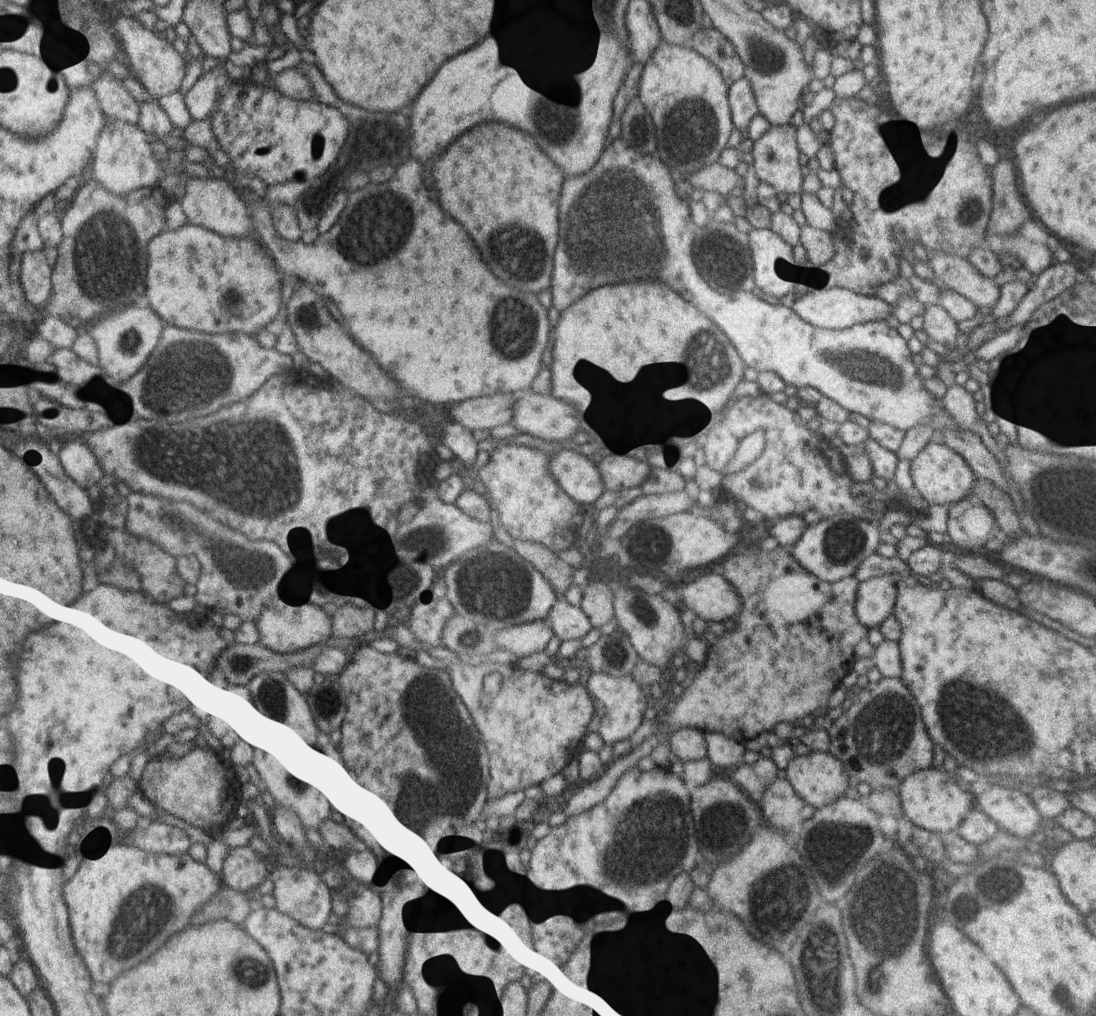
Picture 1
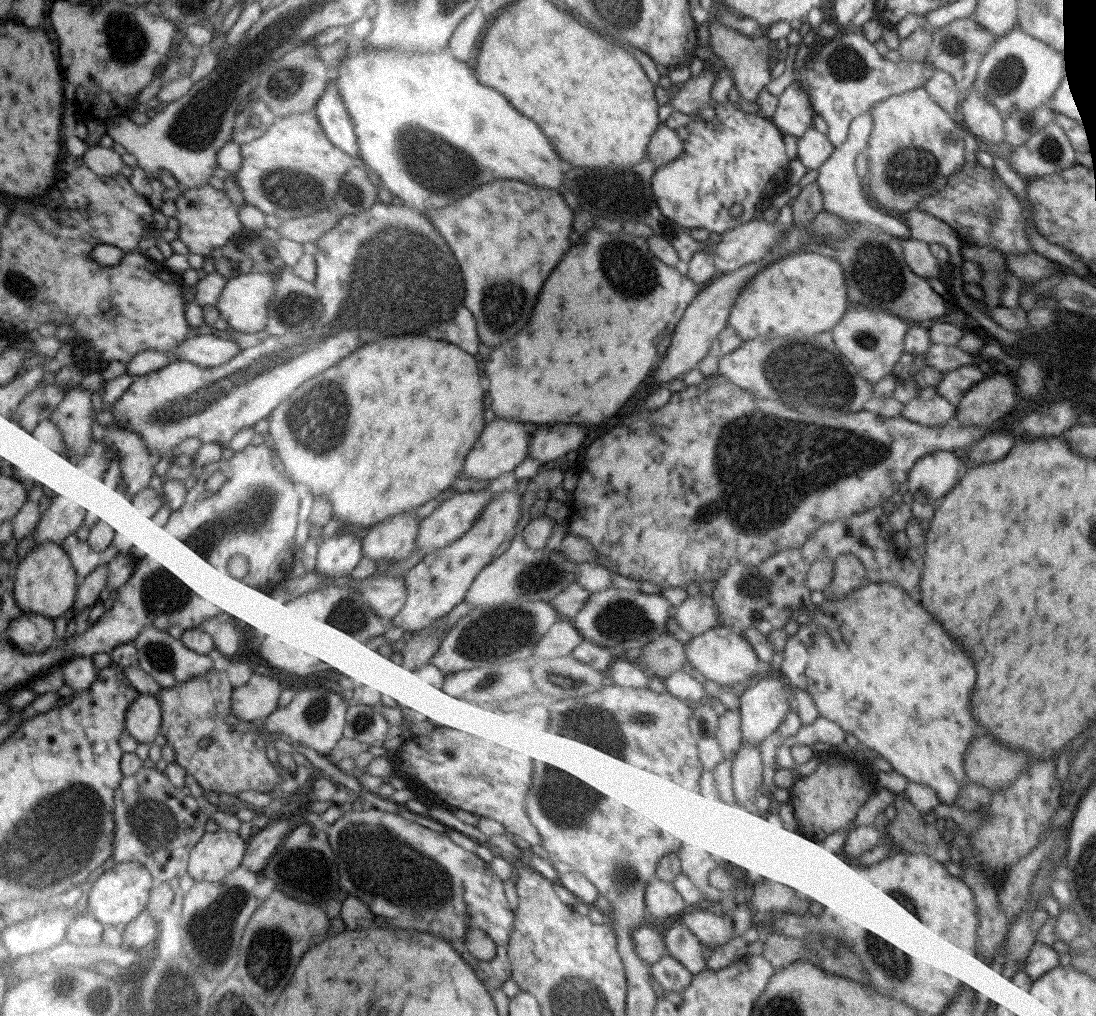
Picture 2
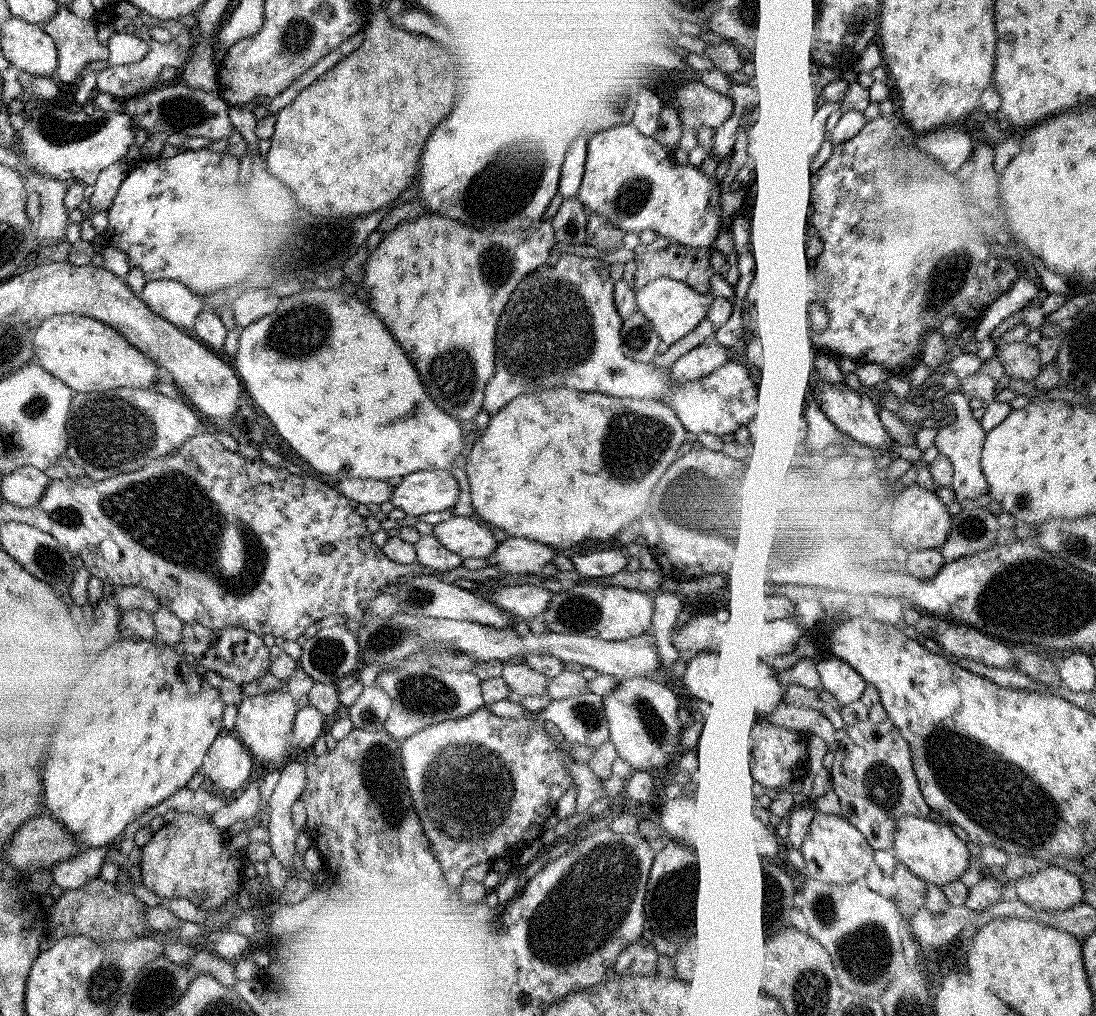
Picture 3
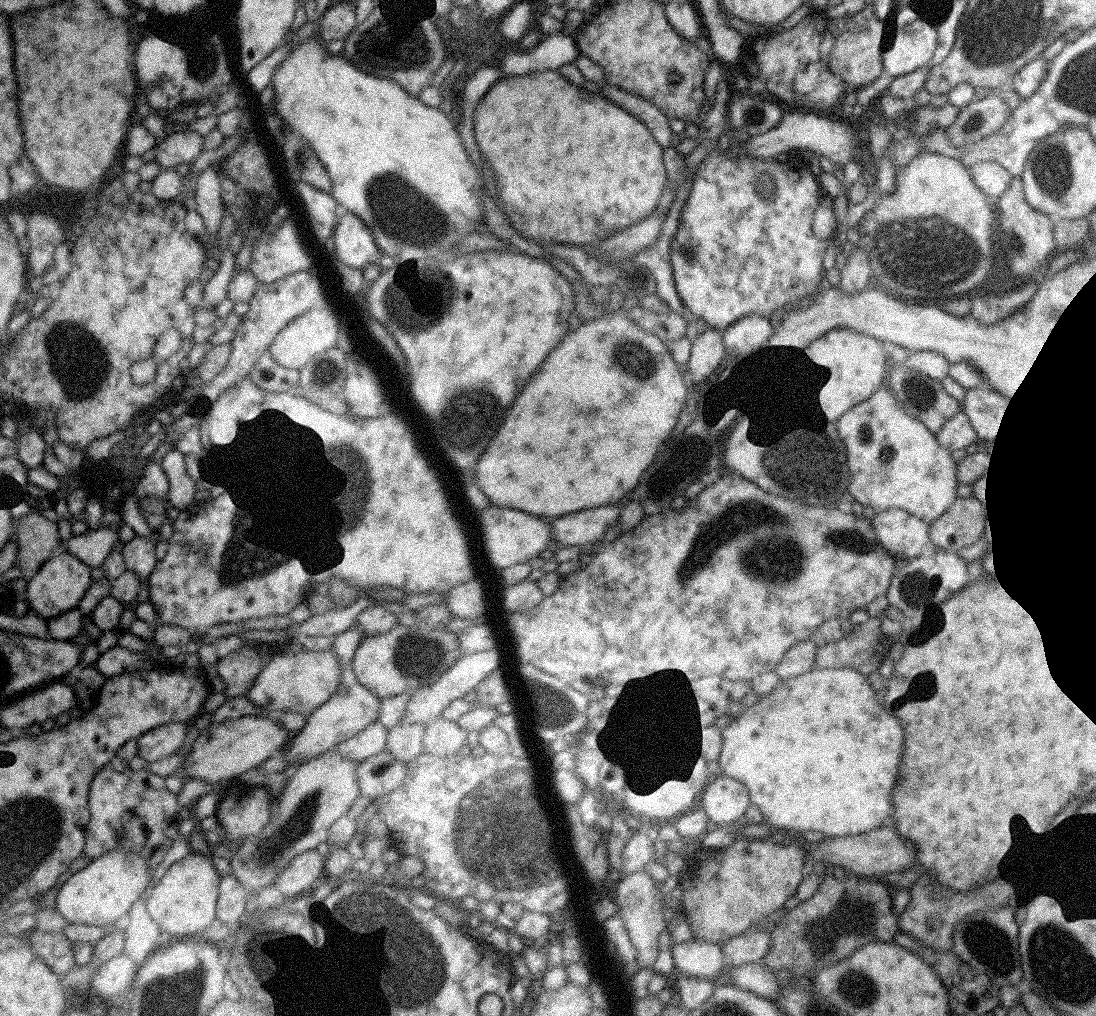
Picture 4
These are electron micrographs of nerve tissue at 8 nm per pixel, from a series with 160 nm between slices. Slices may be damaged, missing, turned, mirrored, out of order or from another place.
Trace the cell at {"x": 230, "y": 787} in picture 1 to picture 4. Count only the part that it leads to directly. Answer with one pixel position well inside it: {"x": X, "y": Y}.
{"x": 728, "y": 890}

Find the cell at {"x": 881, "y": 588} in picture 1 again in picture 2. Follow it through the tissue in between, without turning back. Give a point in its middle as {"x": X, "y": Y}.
{"x": 141, "y": 723}

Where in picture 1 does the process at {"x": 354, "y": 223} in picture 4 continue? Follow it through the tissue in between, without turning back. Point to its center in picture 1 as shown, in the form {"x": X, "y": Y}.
{"x": 644, "y": 33}

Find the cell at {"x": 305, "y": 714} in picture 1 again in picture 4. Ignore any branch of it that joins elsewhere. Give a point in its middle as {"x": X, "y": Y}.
{"x": 725, "y": 800}

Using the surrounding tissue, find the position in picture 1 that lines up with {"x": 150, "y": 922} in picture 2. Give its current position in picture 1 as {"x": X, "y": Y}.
{"x": 900, "y": 833}

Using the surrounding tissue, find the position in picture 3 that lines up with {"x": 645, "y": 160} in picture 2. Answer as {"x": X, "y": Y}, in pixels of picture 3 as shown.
{"x": 280, "y": 204}

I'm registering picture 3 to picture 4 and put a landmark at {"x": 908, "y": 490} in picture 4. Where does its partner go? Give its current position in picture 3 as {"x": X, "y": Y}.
{"x": 15, "y": 458}

